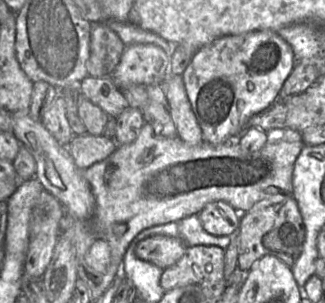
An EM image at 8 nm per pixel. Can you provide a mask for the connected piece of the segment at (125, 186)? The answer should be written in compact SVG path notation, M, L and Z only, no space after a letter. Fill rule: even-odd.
M144 122L137 138L132 143L117 145L115 151L111 155L109 155L107 158L83 170L83 176L88 181L95 198L94 215L89 221L84 222L84 221L73 219L69 215L65 214L62 220L62 225L60 229L60 235L68 238L75 249L77 277L81 279L84 283L86 283L86 280L87 280L86 276L82 276L80 274L79 261L81 261L86 249L96 240L103 239L107 241L108 244L111 245L111 250L113 251L112 264L116 265L116 272L118 273L121 269L123 257L129 244L138 233L140 233L142 230L146 228L156 226L156 225L166 224L170 222L179 222L186 217L189 217L194 214L199 214L199 212L207 204L211 202L216 202L216 201L226 202L229 205L231 205L236 211L242 211L242 214L244 214L245 212L248 212L249 210L254 208L254 206L259 206L259 205L274 205L274 206L279 207L288 198L292 197L292 192L293 192L292 181L293 181L294 166L295 166L295 162L298 156L300 155L305 145L302 140L301 132L299 131L295 131L292 129L273 129L269 131L268 134L269 134L269 137L265 145L260 150L255 151L255 152L248 152L248 151L243 150L239 146L239 143L236 141L236 139L230 140L218 145L209 144L205 142L204 140L201 144L190 145L184 142L179 136L176 136L174 138L168 138L168 137L156 134L152 126L149 123Z

